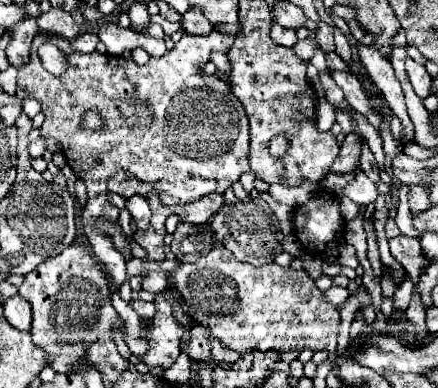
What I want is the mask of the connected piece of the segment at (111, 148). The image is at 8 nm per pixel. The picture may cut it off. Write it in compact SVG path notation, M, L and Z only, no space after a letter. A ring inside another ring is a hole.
M213 30L207 36L183 34L183 38L175 44L173 50L169 50L161 58L149 58L149 62L145 66L137 66L135 62L129 62L121 56L117 58L117 56L101 54L101 52L81 54L81 52L69 50L69 54L67 54L69 66L61 76L49 74L37 56L37 48L49 40L55 42L55 38L47 36L47 34L35 36L35 40L31 44L31 58L27 64L23 64L19 68L19 74L17 74L17 96L19 98L35 98L41 104L43 114L45 114L45 122L41 126L41 136L53 136L57 140L59 152L63 152L63 156L67 158L67 164L73 168L75 176L85 182L85 186L87 186L87 204L83 208L85 234L91 242L91 248L93 248L97 260L105 266L111 280L117 286L121 286L125 280L125 260L121 258L121 254L117 254L113 244L107 238L103 238L103 234L97 234L97 230L91 228L95 216L107 216L111 220L119 218L120 209L107 200L109 176L113 176L119 170L129 170L135 178L153 184L163 206L183 206L187 202L199 200L201 196L205 196L209 192L223 194L233 182L239 180L239 176L243 172L249 172L247 114L226 81L217 76L216 95L209 82L205 83L205 74L203 75L201 71L213 50L229 52L229 48L233 46L235 34L221 34L219 30ZM87 108L97 108L103 114L103 118L109 126L107 134L89 132L79 126L81 114ZM219 108L221 108L221 116L213 116L213 112Z

